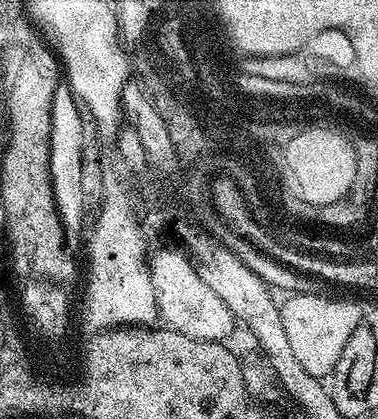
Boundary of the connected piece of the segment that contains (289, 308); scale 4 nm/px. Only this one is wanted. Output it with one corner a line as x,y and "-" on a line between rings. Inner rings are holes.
294,294
287,299
290,300
287,304
281,305
284,330
288,333
292,351
304,365
304,370
319,378
329,377
333,373
336,362
340,362
340,354
344,354
344,346
352,330
356,330
356,326
362,321
358,317
357,308
349,307
343,298
333,300
332,296

